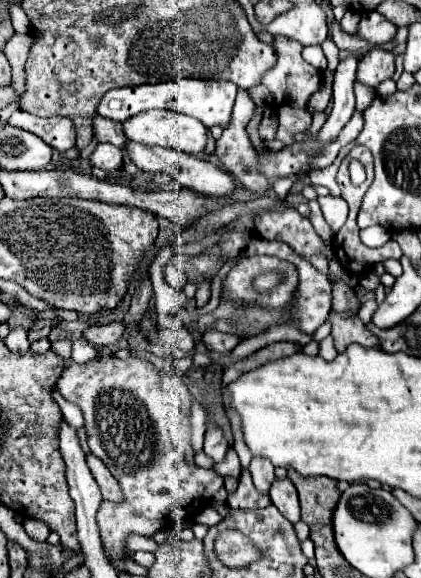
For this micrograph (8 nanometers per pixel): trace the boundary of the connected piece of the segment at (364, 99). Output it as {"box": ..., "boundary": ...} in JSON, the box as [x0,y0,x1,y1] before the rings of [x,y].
{"box":[354,80,376,112],"boundary":[[[356,80],[356,84],[354,84],[354,94],[356,94],[356,108],[362,112],[362,110],[366,110],[368,106],[370,106],[370,102],[374,100],[374,96],[376,96],[376,92],[368,86],[364,86],[362,82],[358,82]]]}

